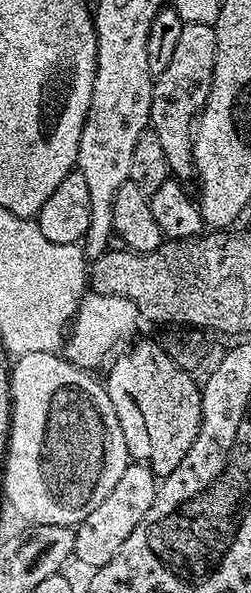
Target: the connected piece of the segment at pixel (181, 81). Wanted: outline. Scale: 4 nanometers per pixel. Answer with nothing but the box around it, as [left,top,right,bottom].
[150,23,216,178]

